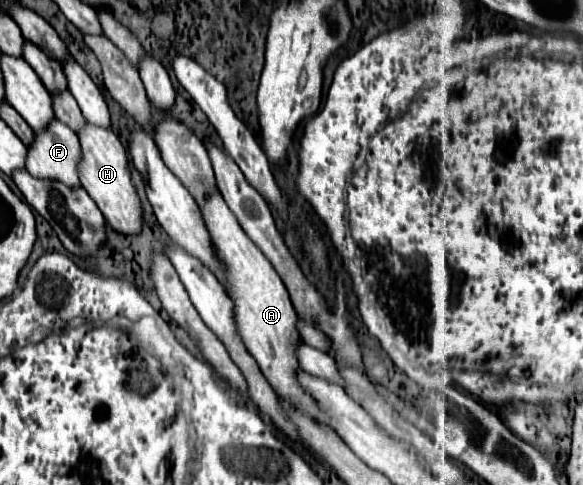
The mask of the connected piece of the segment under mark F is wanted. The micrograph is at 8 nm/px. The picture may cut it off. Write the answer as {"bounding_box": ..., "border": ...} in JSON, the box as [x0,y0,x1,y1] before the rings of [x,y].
{"bounding_box":[27,121,81,189],"border":[[[53,121],[43,133],[35,135],[33,145],[27,151],[27,171],[37,177],[37,179],[51,179],[51,181],[61,181],[63,185],[77,189],[81,187],[79,179],[79,163],[81,163],[81,143],[79,137],[61,121]]]}

